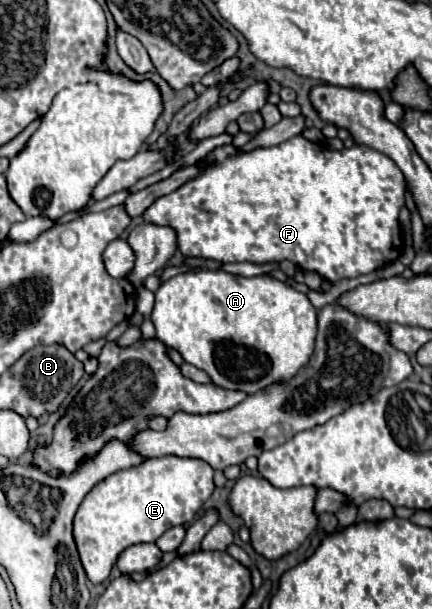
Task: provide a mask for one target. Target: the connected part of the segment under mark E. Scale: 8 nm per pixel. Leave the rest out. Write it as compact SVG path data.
M162 456L162 458L148 458L134 468L118 470L118 472L106 476L106 480L100 480L86 494L86 498L82 500L82 504L76 512L76 518L74 518L74 540L76 540L80 560L82 560L82 566L88 574L88 578L94 584L104 582L110 576L110 570L116 564L118 554L124 548L128 548L132 544L140 544L140 542L156 542L166 530L180 526L180 524L182 526L190 524L194 520L194 516L198 514L198 510L202 508L202 504L214 492L212 476L214 476L214 470L204 460Z

